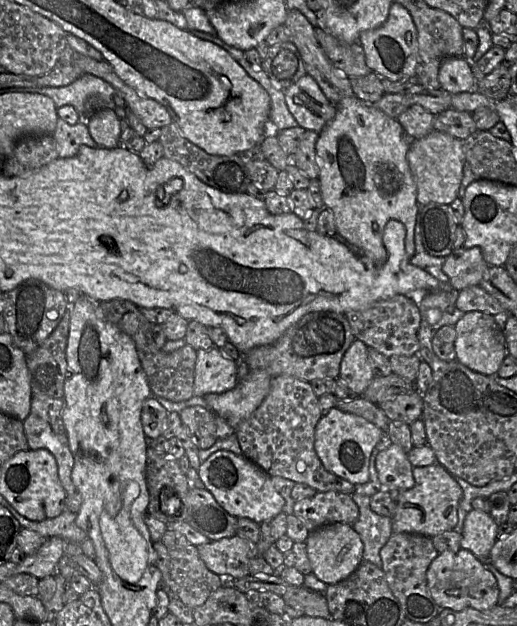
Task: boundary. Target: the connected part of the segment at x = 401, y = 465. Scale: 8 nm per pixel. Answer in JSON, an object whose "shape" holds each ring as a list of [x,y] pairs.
{"shape":[[[392,443],[380,451],[375,458],[375,463],[379,480],[385,486],[381,491],[406,490],[415,485],[413,466],[407,453],[399,445]]]}

